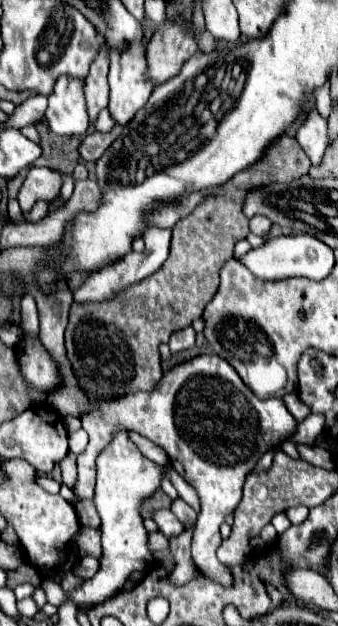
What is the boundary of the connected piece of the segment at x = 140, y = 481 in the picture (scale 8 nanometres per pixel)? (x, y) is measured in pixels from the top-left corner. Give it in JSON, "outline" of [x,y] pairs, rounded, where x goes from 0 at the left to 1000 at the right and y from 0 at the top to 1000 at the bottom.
{"outline":[[[349,687],[331,693],[325,709],[296,722],[284,732],[284,783],[278,783],[278,808],[302,827],[302,891],[290,914],[254,927],[237,939],[225,939],[207,952],[225,965],[284,965],[308,955],[349,946],[367,927],[391,914],[432,914],[450,904],[450,882],[444,882],[444,853],[426,843],[426,827],[414,821],[420,805],[473,780],[479,764],[497,760],[515,780],[527,783],[533,796],[550,799],[580,818],[592,815],[586,792],[574,780],[527,757],[521,751],[485,748],[456,741],[408,719],[408,712],[379,696],[379,687]]]}

